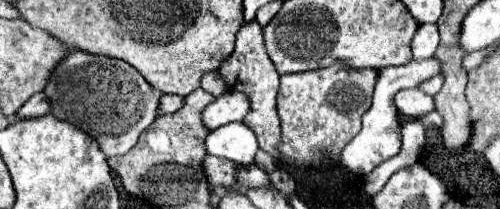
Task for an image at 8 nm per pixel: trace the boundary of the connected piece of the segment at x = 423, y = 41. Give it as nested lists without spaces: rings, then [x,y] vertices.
[[[424,23],[414,35],[414,43],[412,43],[414,59],[432,57],[436,47],[438,47],[438,27],[434,23]]]

